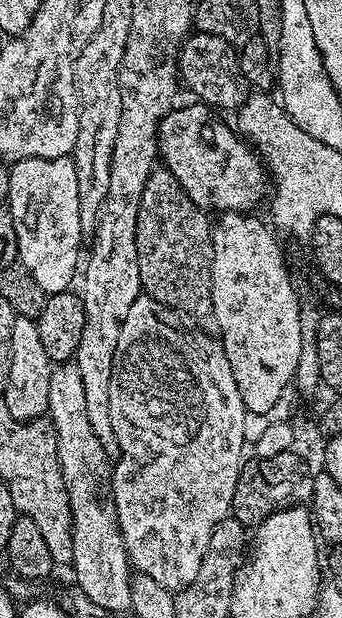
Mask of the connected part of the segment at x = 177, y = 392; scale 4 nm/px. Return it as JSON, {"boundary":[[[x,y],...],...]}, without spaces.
{"boundary":[[[145,295],[138,297],[128,310],[128,319],[124,319],[120,327],[120,340],[116,343],[116,355],[112,363],[112,383],[108,383],[108,429],[109,432],[114,432],[114,441],[118,444],[118,462],[114,465],[114,478],[110,481],[110,489],[114,492],[112,512],[118,522],[118,529],[126,544],[126,554],[130,556],[133,568],[148,575],[148,579],[160,583],[160,587],[171,591],[181,591],[189,587],[196,575],[200,575],[200,563],[204,563],[204,555],[208,551],[216,527],[226,517],[231,516],[232,495],[236,495],[236,483],[240,479],[244,464],[242,448],[247,448],[248,445],[244,431],[246,414],[244,399],[240,399],[240,387],[236,387],[236,375],[232,375],[232,363],[228,363],[228,355],[222,349],[221,340],[215,339],[209,333],[195,331],[178,310],[170,309]]]}

